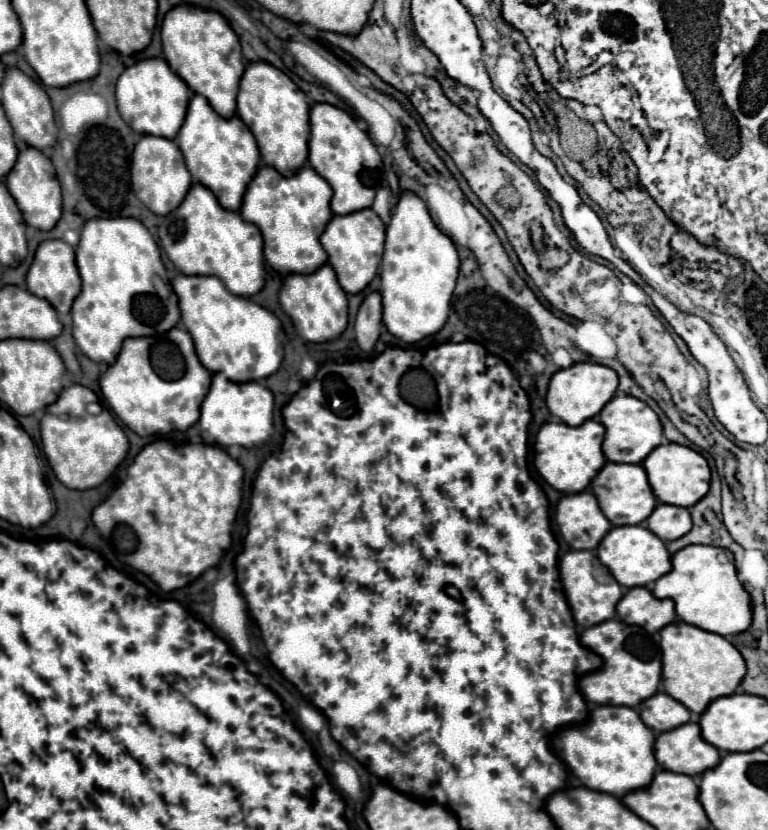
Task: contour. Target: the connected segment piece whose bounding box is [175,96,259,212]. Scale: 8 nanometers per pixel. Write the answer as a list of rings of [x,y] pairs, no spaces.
[[[193,96],[185,124],[181,126],[175,142],[185,156],[185,164],[193,180],[209,188],[225,210],[237,212],[241,208],[245,188],[259,168],[259,148],[243,120],[239,116],[225,120],[213,112],[211,104],[203,96]]]

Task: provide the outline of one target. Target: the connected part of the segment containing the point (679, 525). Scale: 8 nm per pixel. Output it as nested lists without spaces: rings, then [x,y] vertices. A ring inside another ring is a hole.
[[[659,504],[653,510],[653,514],[649,516],[647,528],[651,532],[655,532],[661,540],[669,542],[669,540],[677,540],[677,538],[685,536],[693,528],[693,522],[691,522],[687,508]]]

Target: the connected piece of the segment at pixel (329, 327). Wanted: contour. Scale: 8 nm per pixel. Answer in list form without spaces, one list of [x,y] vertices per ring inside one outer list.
[[[323,264],[313,274],[289,274],[279,294],[279,302],[283,310],[289,314],[295,330],[307,342],[331,342],[337,340],[349,322],[347,310],[347,294],[337,282],[337,274],[329,264]]]

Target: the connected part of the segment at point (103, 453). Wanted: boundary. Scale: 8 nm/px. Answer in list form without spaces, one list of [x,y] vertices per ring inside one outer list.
[[[73,384],[61,392],[59,400],[45,410],[41,420],[45,456],[59,482],[63,482],[67,488],[89,490],[101,486],[107,478],[113,476],[129,452],[129,440],[109,410],[103,410],[99,416],[93,416],[85,410],[89,402],[97,400],[99,398],[93,390],[81,384]]]

